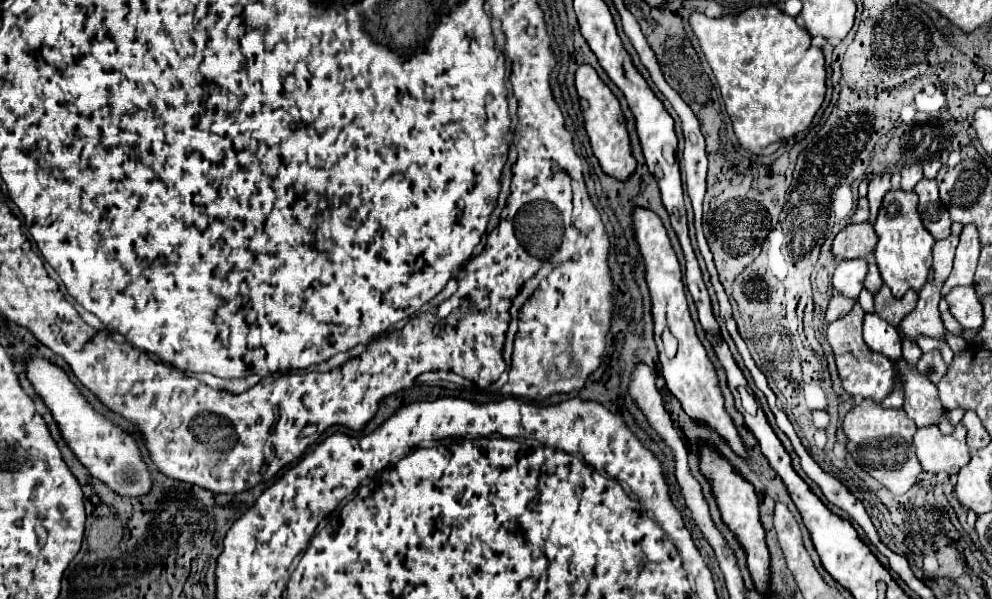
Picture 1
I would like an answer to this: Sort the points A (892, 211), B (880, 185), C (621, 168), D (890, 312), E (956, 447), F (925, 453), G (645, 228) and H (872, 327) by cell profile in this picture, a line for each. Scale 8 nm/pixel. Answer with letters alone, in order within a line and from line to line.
A
B
C
D
E F
G
H

